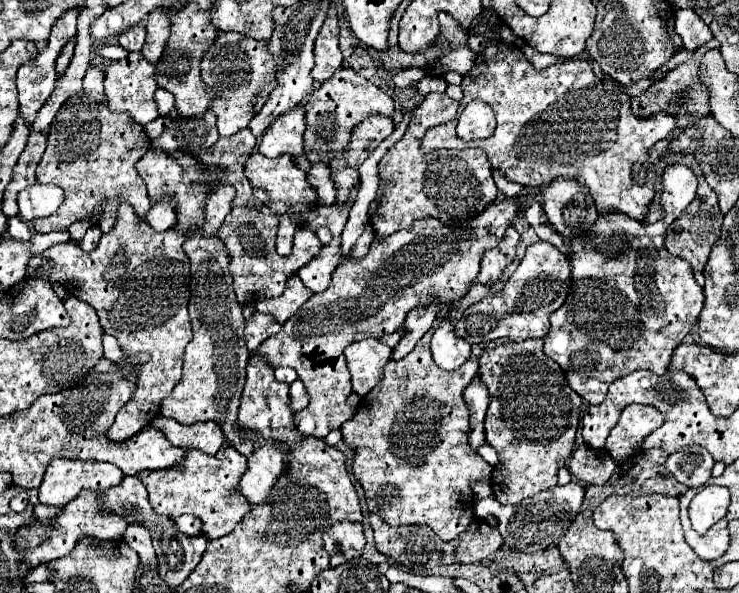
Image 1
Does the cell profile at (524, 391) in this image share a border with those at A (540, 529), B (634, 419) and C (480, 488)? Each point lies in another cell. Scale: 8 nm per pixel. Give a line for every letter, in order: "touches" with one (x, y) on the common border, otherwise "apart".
A: touches (529, 496)
B: apart
C: touches (490, 487)

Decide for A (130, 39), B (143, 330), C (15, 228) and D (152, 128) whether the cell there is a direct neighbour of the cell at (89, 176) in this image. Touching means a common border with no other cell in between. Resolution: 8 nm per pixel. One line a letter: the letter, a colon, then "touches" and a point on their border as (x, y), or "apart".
A: apart
B: touches (117, 213)
C: touches (29, 227)
D: touches (146, 134)

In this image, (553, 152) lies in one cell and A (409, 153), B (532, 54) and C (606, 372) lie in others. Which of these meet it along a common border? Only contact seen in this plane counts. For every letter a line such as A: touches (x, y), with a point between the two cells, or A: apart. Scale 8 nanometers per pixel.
A: touches (452, 148)
B: touches (534, 65)
C: touches (622, 214)

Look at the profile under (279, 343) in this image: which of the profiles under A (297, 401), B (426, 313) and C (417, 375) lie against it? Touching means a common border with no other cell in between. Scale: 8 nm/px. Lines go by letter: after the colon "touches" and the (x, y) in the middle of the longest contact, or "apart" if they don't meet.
A: touches (306, 392)
B: touches (420, 306)
C: touches (349, 419)

